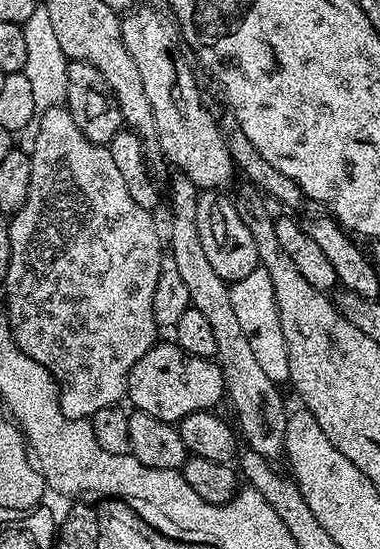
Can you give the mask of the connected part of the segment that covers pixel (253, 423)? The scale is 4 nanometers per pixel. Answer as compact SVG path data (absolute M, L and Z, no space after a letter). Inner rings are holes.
M177 173L174 176L169 183L169 207L173 210L173 220L169 223L169 235L167 231L168 254L175 257L175 269L179 269L187 285L190 304L199 309L199 313L203 313L211 325L217 350L215 362L221 368L228 402L233 402L233 411L237 414L236 426L244 446L270 461L276 460L276 455L278 458L285 449L287 406L281 400L282 388L273 383L271 377L267 377L267 373L263 373L263 368L255 362L251 345L231 306L230 284L215 273L211 261L207 261L203 244L199 242L197 202L201 191L185 175Z

